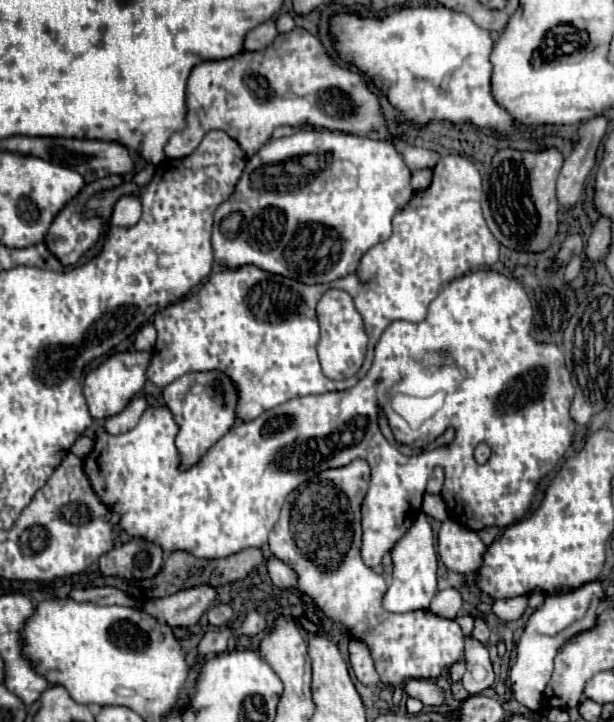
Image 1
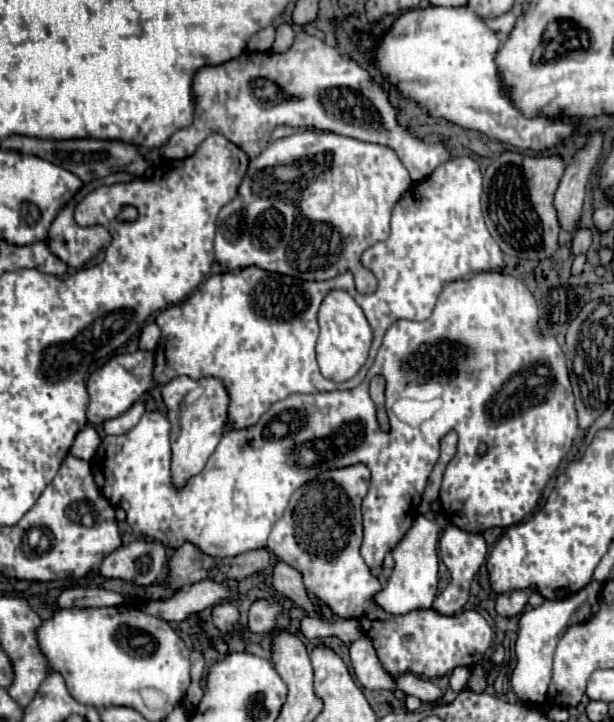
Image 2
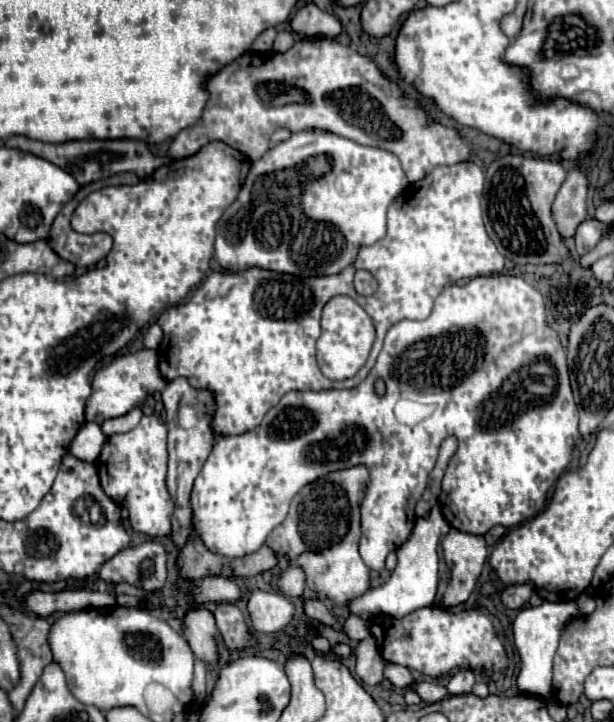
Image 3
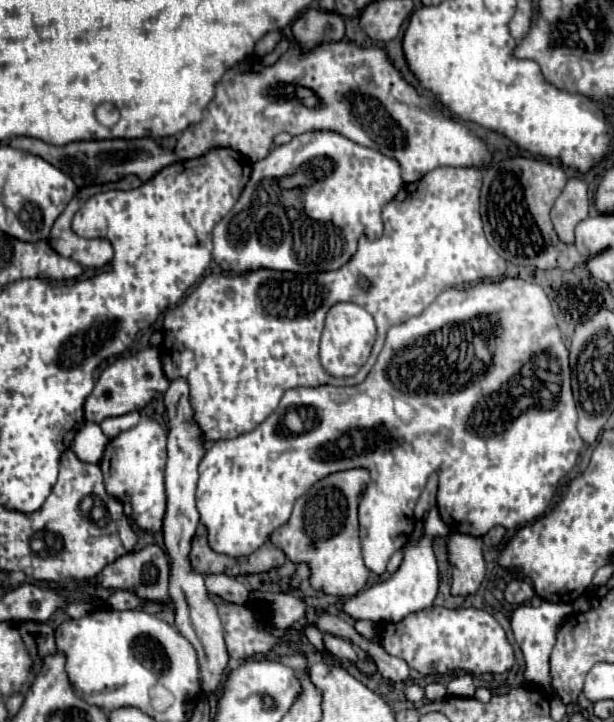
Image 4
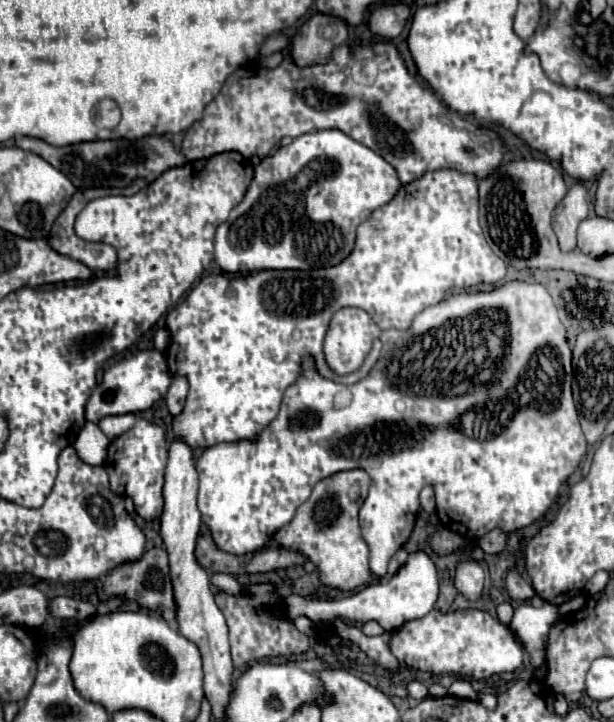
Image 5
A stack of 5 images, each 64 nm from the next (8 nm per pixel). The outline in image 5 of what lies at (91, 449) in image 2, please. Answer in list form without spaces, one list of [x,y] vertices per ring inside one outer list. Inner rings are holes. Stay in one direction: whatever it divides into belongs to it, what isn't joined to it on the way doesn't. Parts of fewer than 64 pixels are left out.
[[[86,422],[86,426],[80,430],[80,434],[72,446],[82,462],[100,466],[100,464],[104,464],[108,444],[110,444],[110,440],[104,436],[104,432],[98,428],[98,424]]]

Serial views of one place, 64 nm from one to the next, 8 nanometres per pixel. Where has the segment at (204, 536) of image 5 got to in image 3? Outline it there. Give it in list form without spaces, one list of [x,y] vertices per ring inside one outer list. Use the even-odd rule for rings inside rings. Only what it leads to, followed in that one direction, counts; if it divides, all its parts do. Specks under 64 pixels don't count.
[[[190,536],[178,552],[176,566],[178,566],[180,578],[192,582],[192,580],[220,574],[224,568],[224,556],[218,556],[206,550],[200,536]]]

